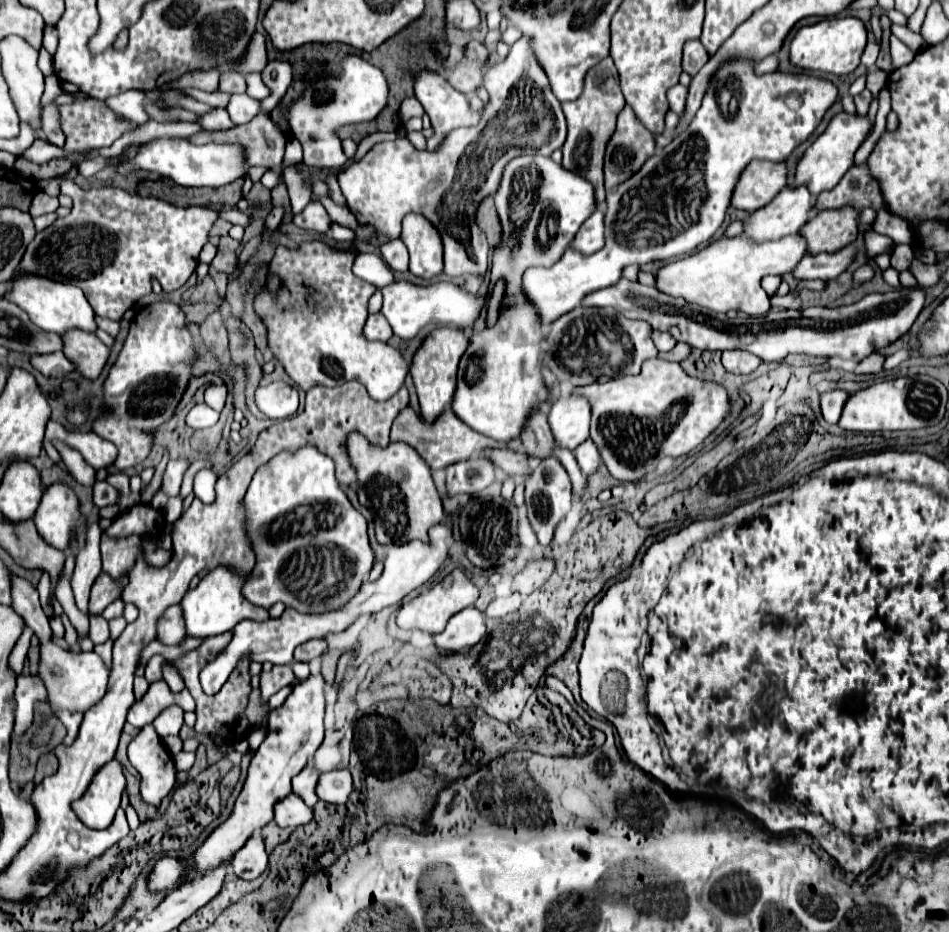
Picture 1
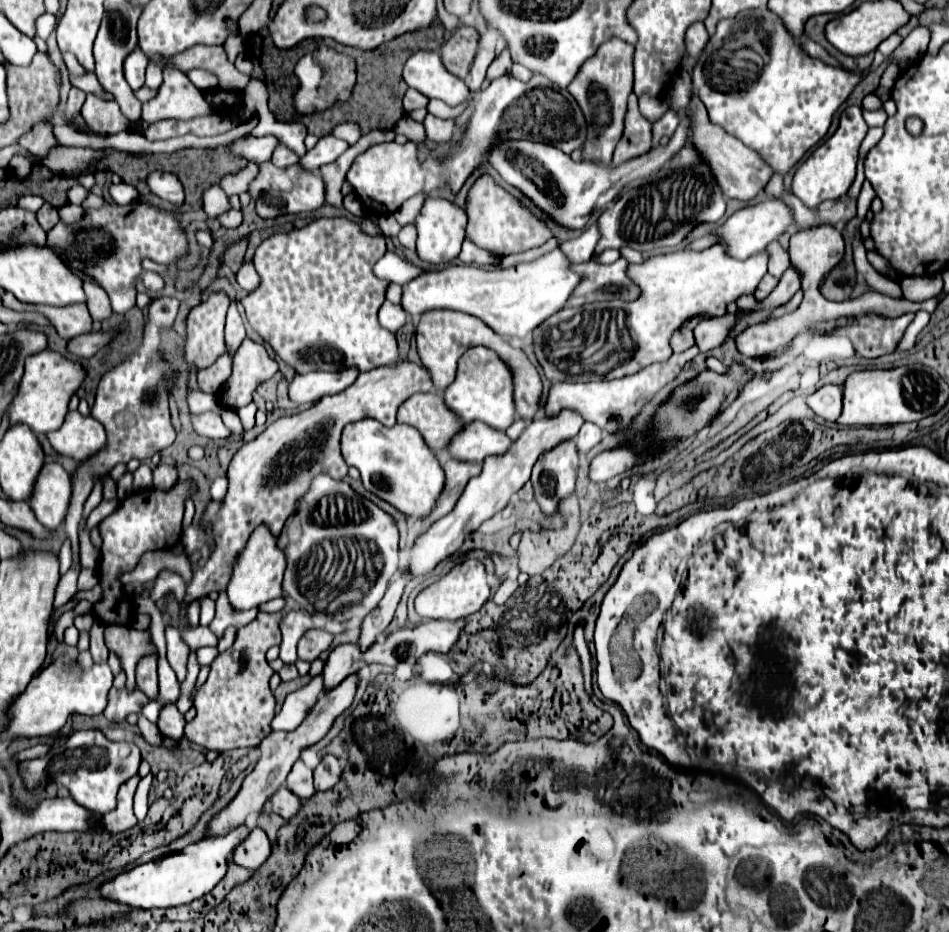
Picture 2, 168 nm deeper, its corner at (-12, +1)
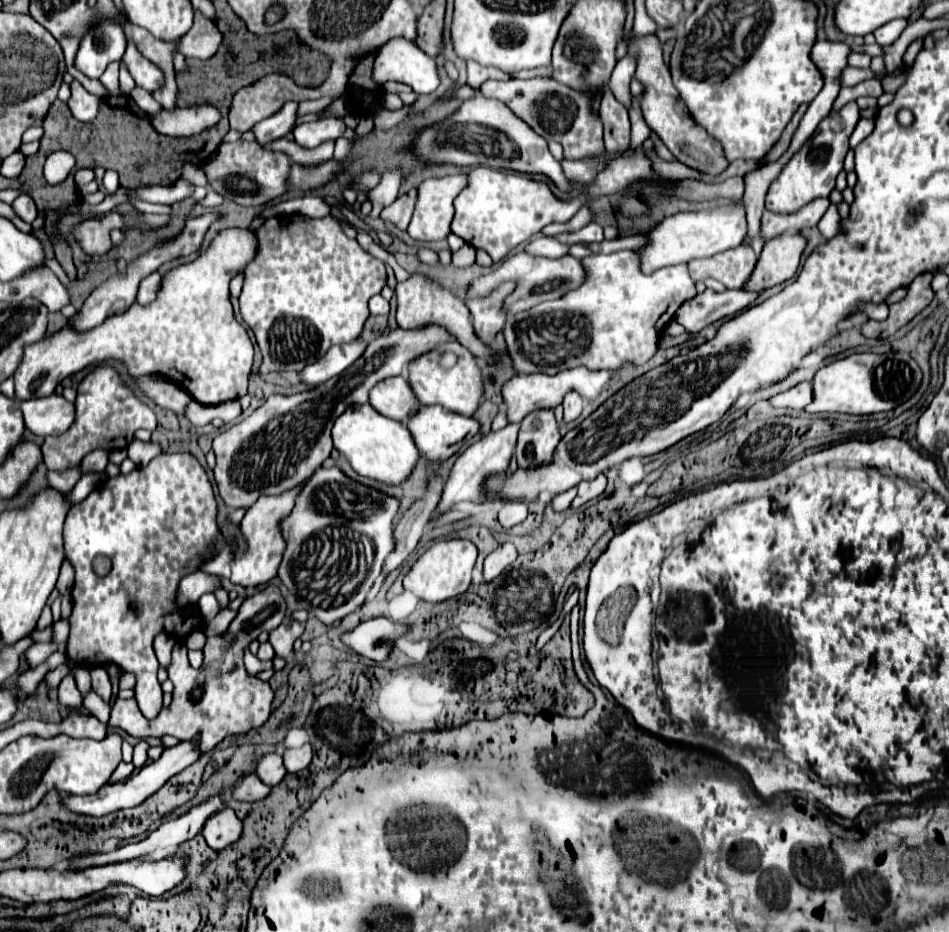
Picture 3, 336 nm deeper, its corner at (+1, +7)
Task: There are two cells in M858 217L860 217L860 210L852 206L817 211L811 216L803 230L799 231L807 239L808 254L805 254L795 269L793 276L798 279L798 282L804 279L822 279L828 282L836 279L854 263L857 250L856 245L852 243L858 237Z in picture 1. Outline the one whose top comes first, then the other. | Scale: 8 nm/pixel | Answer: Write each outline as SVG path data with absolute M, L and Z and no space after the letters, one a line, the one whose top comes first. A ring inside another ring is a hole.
M846 206L814 213L799 232L808 244L808 254L834 253L858 237L860 210Z
M847 245L834 253L805 254L794 272L795 279L830 281L844 273L856 259L856 245Z

